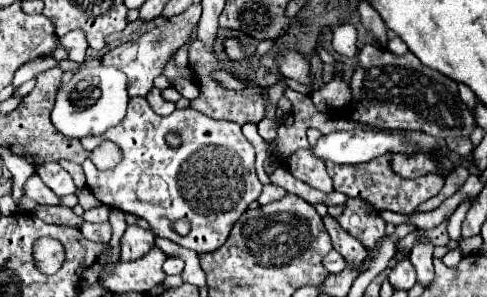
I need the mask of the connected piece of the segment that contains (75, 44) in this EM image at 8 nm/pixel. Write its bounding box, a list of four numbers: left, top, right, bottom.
[60,29,88,63]

